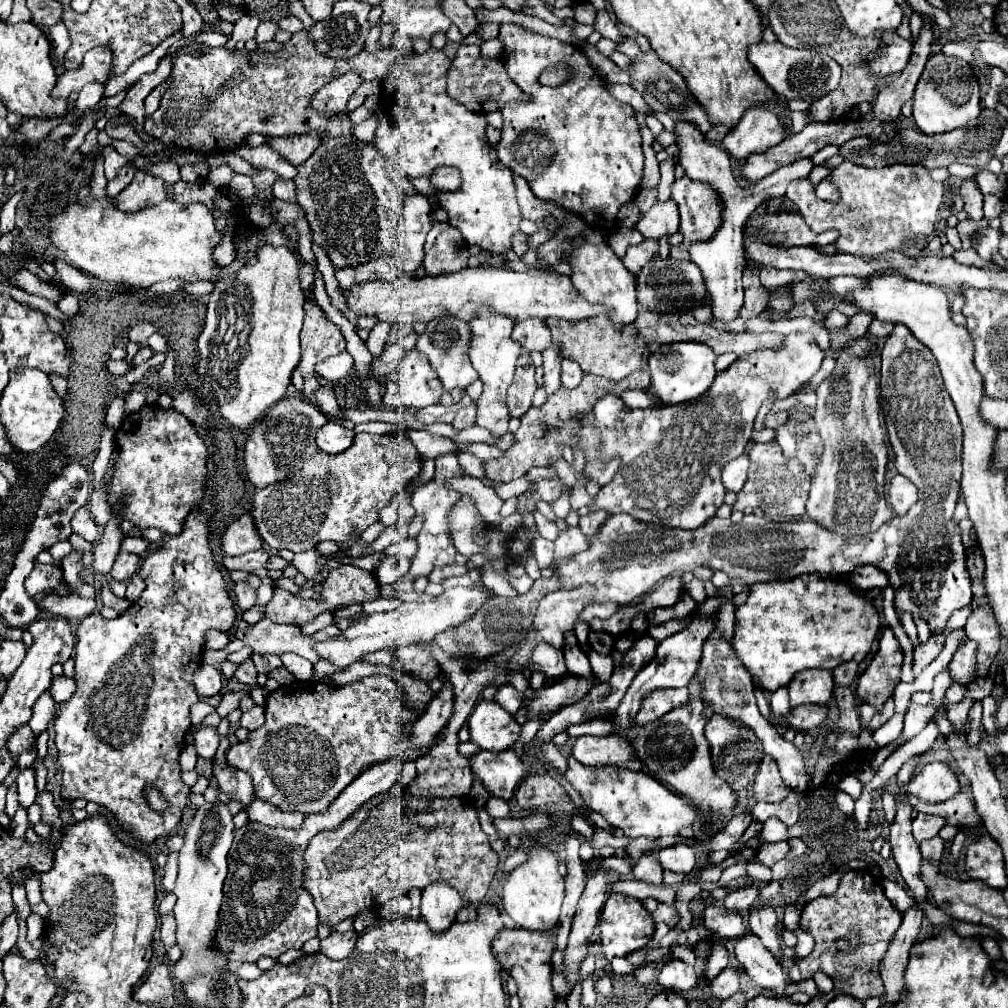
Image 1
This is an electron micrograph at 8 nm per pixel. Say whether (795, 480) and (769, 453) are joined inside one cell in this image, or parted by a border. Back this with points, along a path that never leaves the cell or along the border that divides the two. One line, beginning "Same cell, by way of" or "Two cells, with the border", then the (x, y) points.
Same cell, by way of (792, 481)

